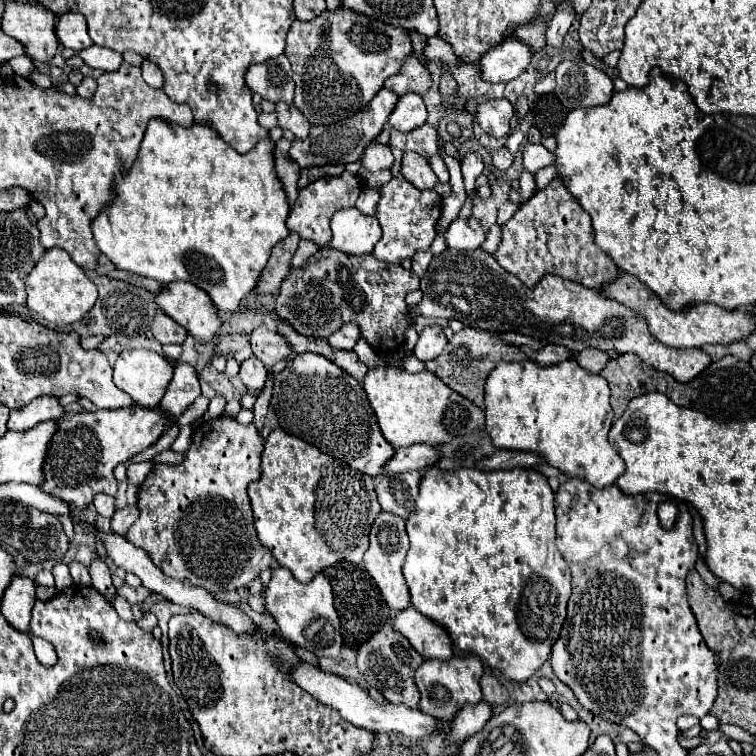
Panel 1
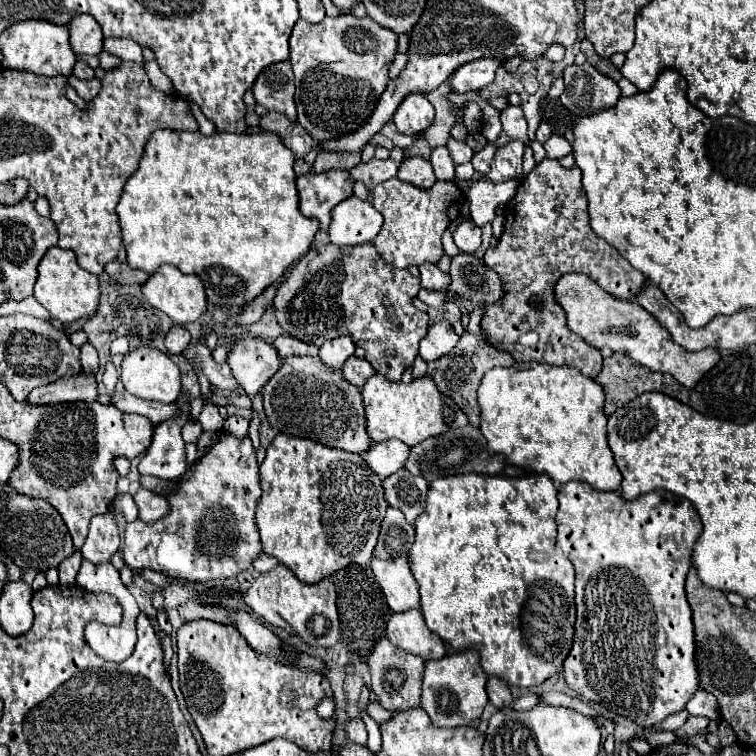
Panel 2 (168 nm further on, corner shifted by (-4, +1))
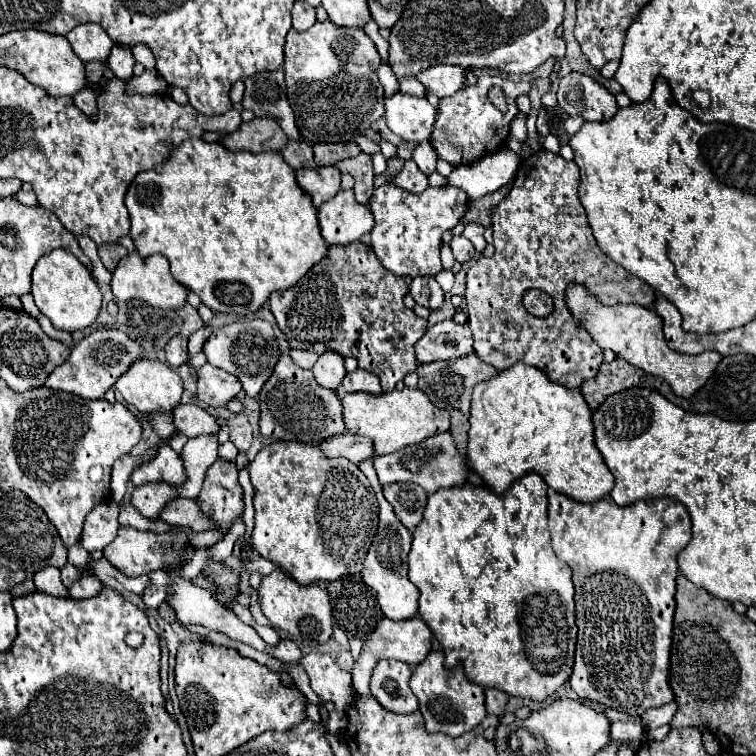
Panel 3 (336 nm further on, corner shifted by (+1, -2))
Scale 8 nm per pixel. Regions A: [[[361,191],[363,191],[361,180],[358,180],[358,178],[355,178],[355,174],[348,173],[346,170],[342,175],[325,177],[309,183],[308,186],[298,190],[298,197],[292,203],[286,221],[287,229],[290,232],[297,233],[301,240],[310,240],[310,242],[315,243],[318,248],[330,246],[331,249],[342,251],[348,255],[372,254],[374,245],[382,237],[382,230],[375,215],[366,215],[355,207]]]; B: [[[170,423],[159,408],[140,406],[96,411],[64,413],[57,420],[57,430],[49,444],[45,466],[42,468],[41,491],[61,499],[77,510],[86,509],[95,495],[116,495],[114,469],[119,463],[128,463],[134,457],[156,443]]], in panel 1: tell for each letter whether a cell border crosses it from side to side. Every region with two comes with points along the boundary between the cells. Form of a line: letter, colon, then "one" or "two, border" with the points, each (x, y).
A: two, border (354, 206), (338, 209), (331, 216), (329, 245)
B: one

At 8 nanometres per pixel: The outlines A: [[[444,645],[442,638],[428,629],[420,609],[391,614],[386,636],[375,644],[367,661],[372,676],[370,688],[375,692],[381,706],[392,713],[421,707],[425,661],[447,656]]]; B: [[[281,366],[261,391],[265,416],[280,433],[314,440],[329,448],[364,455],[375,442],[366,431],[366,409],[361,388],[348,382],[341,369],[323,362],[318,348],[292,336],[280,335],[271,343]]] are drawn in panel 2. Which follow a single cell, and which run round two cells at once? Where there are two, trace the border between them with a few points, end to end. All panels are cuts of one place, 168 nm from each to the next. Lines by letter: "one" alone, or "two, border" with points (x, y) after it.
A: two, border (386, 635), (394, 645), (414, 653), (424, 661)
B: two, border (317, 355), (293, 354), (287, 355), (281, 361)

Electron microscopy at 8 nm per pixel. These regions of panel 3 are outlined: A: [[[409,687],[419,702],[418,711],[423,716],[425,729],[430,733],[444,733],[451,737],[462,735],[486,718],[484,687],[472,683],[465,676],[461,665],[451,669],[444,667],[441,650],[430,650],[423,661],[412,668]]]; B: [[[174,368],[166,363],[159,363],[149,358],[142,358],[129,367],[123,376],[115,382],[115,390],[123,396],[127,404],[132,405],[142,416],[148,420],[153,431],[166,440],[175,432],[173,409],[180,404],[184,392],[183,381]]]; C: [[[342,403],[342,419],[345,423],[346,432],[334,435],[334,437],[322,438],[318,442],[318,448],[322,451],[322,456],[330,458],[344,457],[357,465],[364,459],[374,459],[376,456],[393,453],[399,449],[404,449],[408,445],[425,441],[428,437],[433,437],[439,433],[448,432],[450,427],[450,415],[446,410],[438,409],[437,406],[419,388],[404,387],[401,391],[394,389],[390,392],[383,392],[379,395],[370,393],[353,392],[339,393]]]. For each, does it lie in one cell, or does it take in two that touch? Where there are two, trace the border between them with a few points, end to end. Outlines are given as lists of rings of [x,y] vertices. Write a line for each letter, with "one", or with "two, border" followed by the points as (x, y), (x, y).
A: one
B: one
C: two, border (346, 432), (365, 436), (372, 443), (372, 449), (376, 455)

